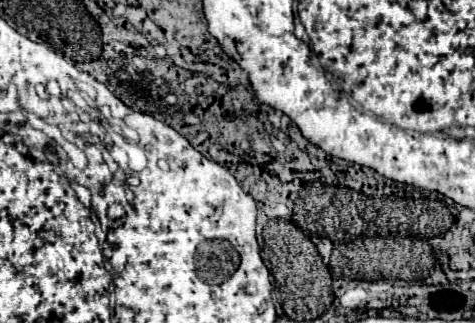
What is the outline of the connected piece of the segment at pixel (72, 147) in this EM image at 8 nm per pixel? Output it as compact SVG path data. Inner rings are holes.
M61 140L61 143L58 144L63 147L74 166L77 166L78 169L85 169L87 167L87 157L75 144L64 140Z

